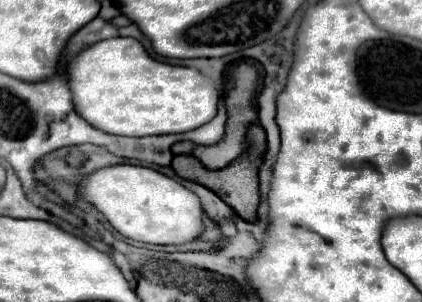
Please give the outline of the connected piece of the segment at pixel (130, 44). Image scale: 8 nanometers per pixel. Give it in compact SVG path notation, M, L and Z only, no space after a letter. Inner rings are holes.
M109 38L85 48L69 64L69 88L77 112L95 128L121 136L181 134L211 122L219 92L195 68L159 62L135 38Z

